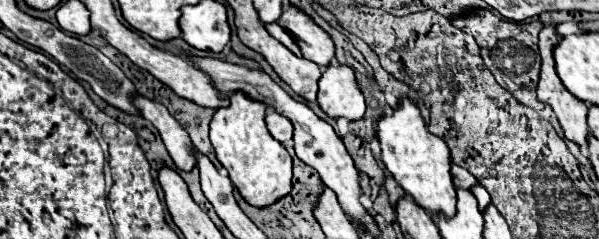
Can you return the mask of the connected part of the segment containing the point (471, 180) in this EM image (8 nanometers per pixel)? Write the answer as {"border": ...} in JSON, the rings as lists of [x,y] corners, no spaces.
{"border":[[[453,164],[451,168],[451,174],[453,174],[453,182],[457,188],[465,188],[465,190],[471,190],[473,186],[477,186],[477,178],[473,174],[469,174],[465,168]]]}

